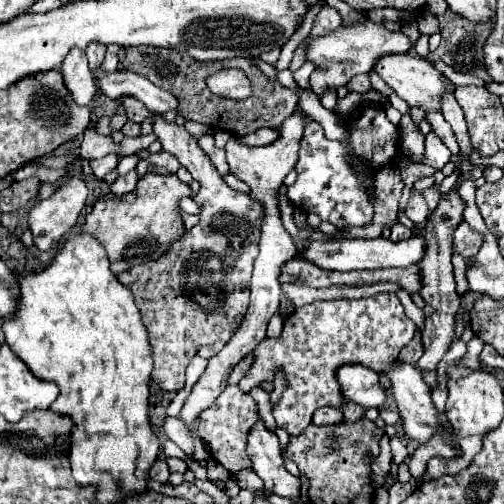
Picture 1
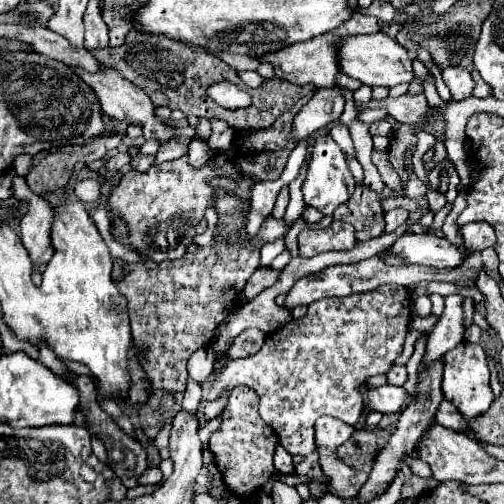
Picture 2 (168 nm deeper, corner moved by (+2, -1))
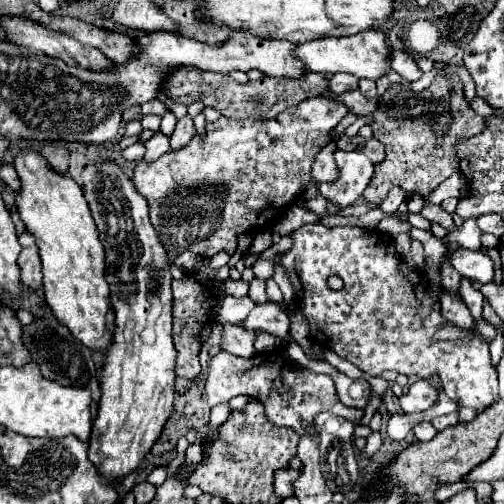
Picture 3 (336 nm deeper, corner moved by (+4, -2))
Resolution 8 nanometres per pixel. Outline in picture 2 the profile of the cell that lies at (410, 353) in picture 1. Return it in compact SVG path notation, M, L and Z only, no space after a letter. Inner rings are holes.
M396 364L392 366L392 370L388 372L388 384L394 384L394 386L404 386L408 380L408 372L406 372L406 366L404 364Z

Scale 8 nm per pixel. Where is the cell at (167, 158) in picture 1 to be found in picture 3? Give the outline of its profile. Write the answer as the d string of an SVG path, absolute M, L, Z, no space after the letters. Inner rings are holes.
M186 115L186 117L182 117L182 119L176 123L176 129L174 129L172 137L170 137L170 147L172 147L172 149L184 147L184 145L192 139L192 135L196 135L196 129L194 129L192 117Z

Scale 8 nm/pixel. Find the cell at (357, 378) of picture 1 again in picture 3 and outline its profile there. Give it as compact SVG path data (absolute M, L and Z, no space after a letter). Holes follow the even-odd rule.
M426 379L416 381L408 393L400 397L400 405L404 413L420 413L432 407L438 401L438 389L430 385Z

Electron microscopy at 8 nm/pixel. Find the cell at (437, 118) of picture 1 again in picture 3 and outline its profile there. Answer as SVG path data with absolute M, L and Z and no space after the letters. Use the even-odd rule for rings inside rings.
M358 89L350 91L350 93L344 93L340 97L336 97L340 103L344 103L354 115L368 115L372 113L376 107L378 107L378 101L376 99L366 99Z

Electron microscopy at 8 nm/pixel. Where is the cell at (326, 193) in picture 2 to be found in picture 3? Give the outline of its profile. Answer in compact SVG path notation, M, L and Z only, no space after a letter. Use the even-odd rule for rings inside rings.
M336 150L334 159L340 169L340 179L334 183L320 183L320 193L338 207L348 207L356 203L366 189L372 179L374 165L359 151Z

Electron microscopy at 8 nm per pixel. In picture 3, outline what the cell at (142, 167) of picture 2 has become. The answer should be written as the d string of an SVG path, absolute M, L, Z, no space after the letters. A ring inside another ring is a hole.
M162 131L154 133L152 139L146 141L146 155L144 155L144 161L152 161L152 159L158 159L160 155L164 155L164 151L170 149L170 143L168 143L168 135L164 135Z

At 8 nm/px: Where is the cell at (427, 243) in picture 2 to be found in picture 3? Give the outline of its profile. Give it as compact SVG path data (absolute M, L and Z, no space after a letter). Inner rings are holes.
M462 249L450 257L450 263L462 277L492 283L494 281L494 261L484 251L470 251Z

